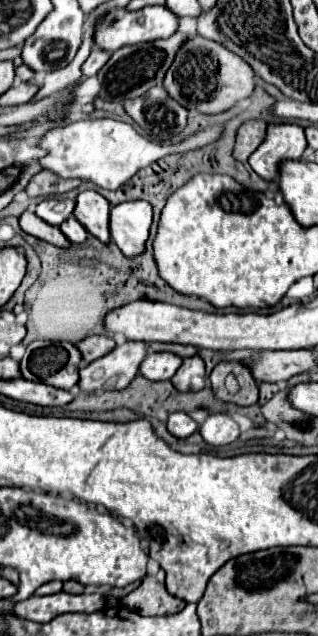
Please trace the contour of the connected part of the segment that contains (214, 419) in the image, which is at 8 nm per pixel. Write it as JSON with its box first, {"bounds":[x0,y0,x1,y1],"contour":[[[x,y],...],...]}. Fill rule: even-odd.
{"bounds":[200,412,240,446],"contour":[[[216,412],[208,414],[208,418],[200,426],[200,434],[210,446],[226,446],[238,438],[240,428],[228,414]]]}

